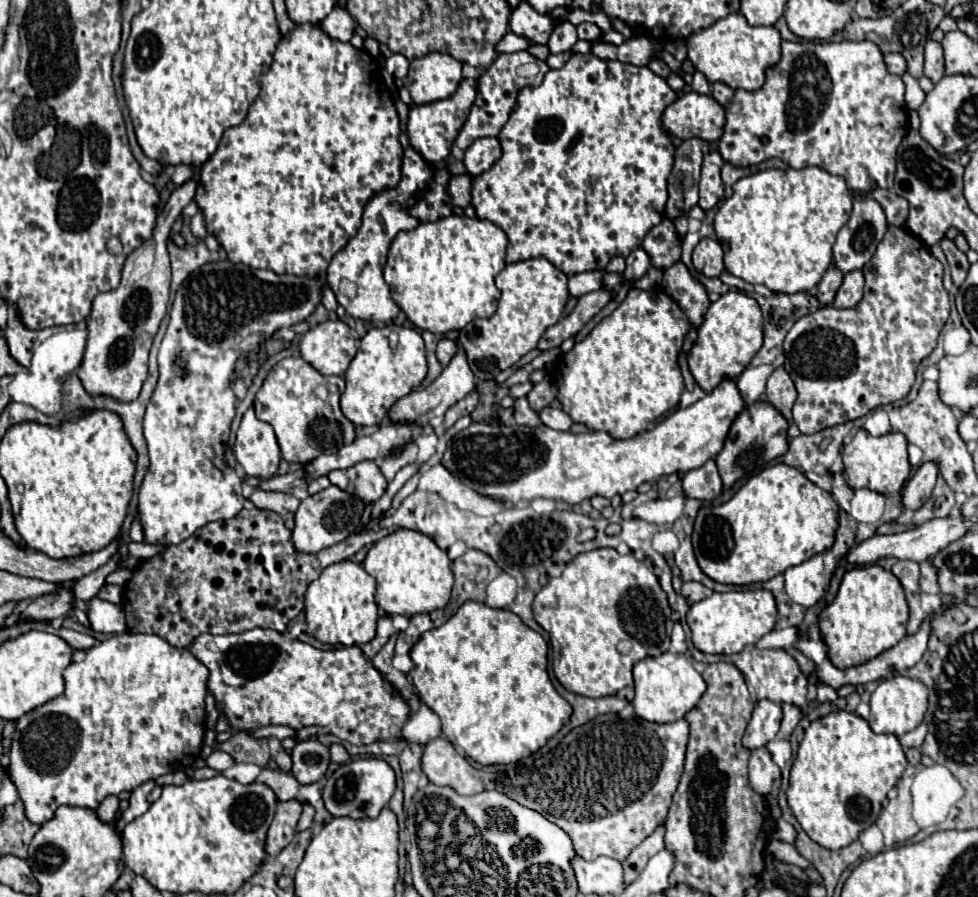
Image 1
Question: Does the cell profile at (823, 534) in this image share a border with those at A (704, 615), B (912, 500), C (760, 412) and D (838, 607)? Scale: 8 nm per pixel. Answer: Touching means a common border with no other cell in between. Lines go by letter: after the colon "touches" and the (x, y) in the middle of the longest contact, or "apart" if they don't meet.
A: touches (748, 586)
B: apart
C: touches (760, 469)
D: apart

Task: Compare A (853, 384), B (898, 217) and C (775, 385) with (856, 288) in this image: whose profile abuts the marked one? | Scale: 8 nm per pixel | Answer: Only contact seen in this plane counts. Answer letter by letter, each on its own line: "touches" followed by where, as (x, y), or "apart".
A: touches (858, 301)
B: apart
C: apart

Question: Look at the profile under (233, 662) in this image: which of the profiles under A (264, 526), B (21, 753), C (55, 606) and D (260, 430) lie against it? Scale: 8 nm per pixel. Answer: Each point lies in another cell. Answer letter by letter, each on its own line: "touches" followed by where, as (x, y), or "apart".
A: touches (237, 633)
B: touches (203, 665)
C: apart
D: apart

